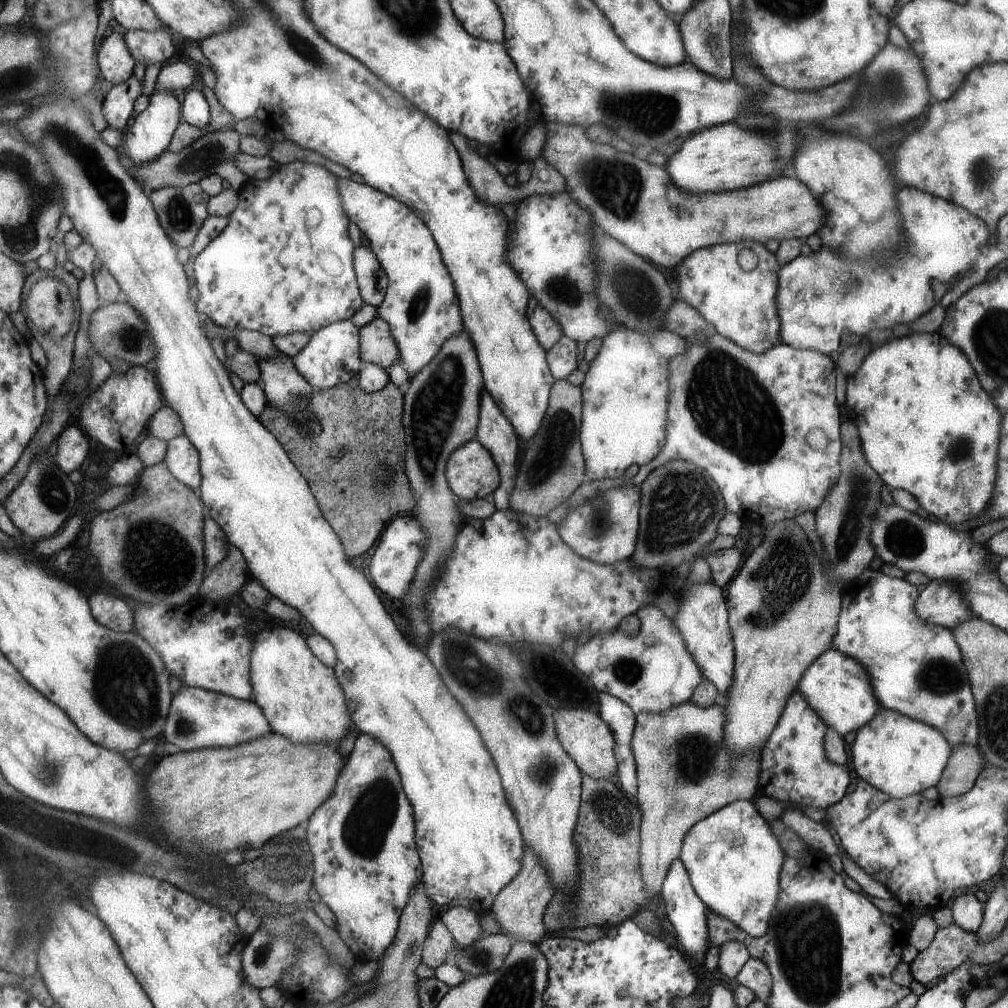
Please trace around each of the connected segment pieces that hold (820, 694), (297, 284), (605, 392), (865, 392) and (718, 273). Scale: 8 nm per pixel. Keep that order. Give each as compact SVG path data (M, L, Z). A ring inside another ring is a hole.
M832 647L809 666L805 676L798 681L798 692L821 715L826 726L836 730L842 737L852 730L856 732L862 726L868 725L882 708L866 667L858 659L842 654L842 651Z
M296 160L296 162L279 164L278 170L272 172L272 176L268 176L264 180L249 178L237 190L237 194L239 195L239 204L236 210L230 214L229 224L213 241L206 245L206 248L196 256L192 264L194 278L199 290L197 302L199 311L202 311L216 325L224 326L228 330L252 330L272 338L273 336L288 336L288 334L301 332L317 333L318 330L332 325L333 322L352 318L362 308L365 301L361 295L356 268L353 266L356 246L350 240L348 232L348 224L351 220L345 210L345 204L342 203L340 177L332 174L330 170L326 170L324 166Z
M616 324L614 326L614 332L610 333L608 336L603 338L603 343L599 352L597 353L594 360L589 364L589 369L585 374L585 381L582 384L582 390L585 392L585 420L582 421L582 450L585 450L586 459L586 480L596 480L596 478L608 478L608 476L622 476L624 470L626 470L632 464L638 464L638 466L644 466L646 462L652 462L654 458L658 456L658 453L662 452L665 448L665 442L667 427L669 426L669 406L668 402L671 401L671 391L670 391L670 372L669 368L671 361L674 357L682 358L682 355L689 349L689 340L682 338L682 335L659 330L654 332L654 334L640 335L635 330L630 330L630 328L624 328L624 326L619 326Z
M938 331L933 333L912 333L906 338L890 340L882 348L872 350L864 358L858 372L847 376L845 399L848 418L857 423L860 428L861 444L865 456L869 459L870 466L873 466L873 469L881 475L890 490L904 489L910 491L910 494L913 494L918 499L918 502L928 514L936 516L942 522L956 524L956 526L964 524L964 522L970 522L970 520L982 516L986 510L990 509L990 500L994 498L996 474L1000 472L998 461L1000 460L1001 424L1004 412L994 406L993 398L990 398L989 393L982 386L980 376L974 370L973 363L969 361L969 358L958 346L954 346L954 343L950 342L949 338L944 338Z
M754 241L720 244L696 250L674 268L674 277L678 280L679 298L693 306L708 322L714 332L729 338L744 350L756 354L764 353L781 341L781 315L777 307L777 294L780 288L781 265L777 255L768 251L765 244ZM742 248L750 248L758 256L756 268L744 271L738 263L738 254Z

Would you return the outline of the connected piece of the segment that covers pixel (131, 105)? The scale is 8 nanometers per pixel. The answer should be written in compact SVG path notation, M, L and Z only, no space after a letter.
M134 75L128 81L114 85L108 92L103 103L103 115L108 127L126 132L128 120L136 112L136 99L142 94L142 80Z

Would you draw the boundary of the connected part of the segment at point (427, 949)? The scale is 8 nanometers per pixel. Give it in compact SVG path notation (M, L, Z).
M438 919L430 926L429 936L424 944L423 963L430 968L438 968L446 962L448 954L456 947L453 933L442 920Z

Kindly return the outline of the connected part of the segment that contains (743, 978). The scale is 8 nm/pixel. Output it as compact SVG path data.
M750 957L741 972L737 974L736 980L740 985L750 988L756 994L756 999L768 1004L768 998L770 998L770 992L772 992L773 978L765 962Z

